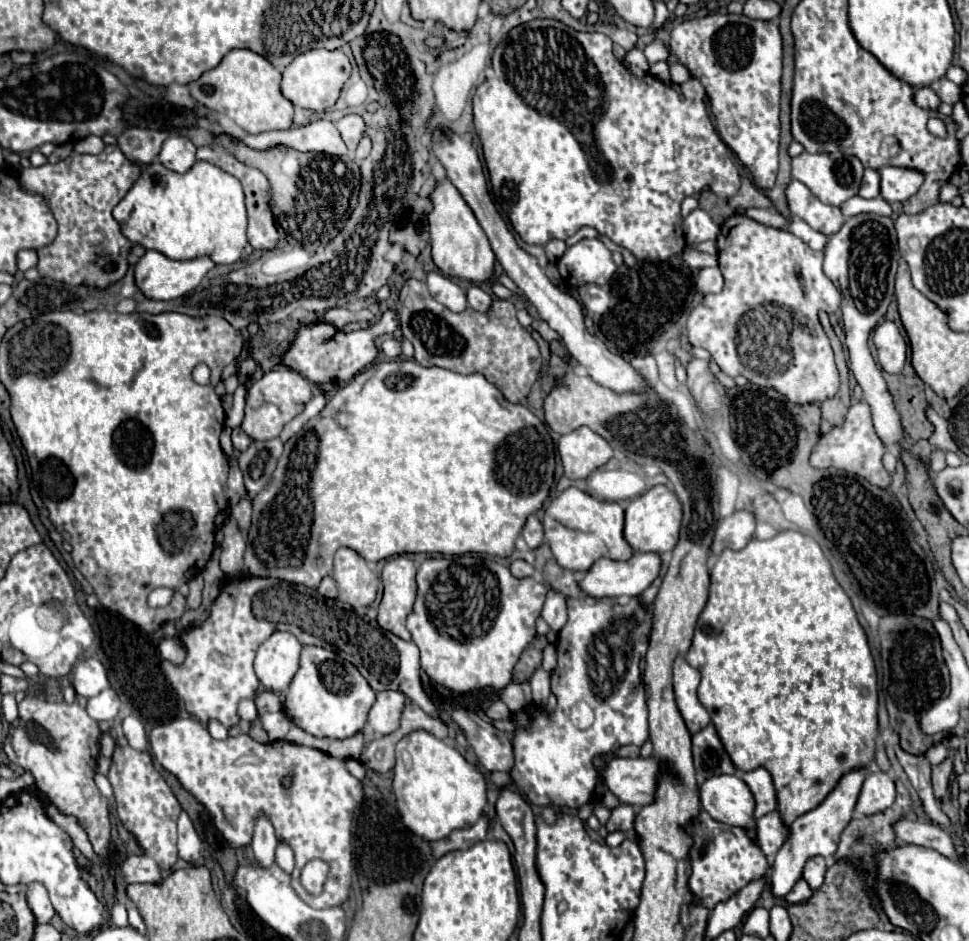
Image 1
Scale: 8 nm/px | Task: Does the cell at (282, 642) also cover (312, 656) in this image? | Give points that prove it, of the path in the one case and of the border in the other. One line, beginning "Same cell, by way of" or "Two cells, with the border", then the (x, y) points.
Two cells, with the border (283, 696), (287, 694), (288, 687), (290, 686), (290, 683), (292, 682), (294, 675), (296, 675), (296, 673), (298, 672), (299, 658), (303, 646)

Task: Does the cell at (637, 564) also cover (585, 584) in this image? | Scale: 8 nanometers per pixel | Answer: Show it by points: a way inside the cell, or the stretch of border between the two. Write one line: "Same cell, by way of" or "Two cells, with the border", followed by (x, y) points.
Same cell, by way of (630, 584)

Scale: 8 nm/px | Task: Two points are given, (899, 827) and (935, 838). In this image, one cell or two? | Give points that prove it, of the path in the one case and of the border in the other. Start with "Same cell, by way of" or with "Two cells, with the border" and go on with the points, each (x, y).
Same cell, by way of (918, 828)

